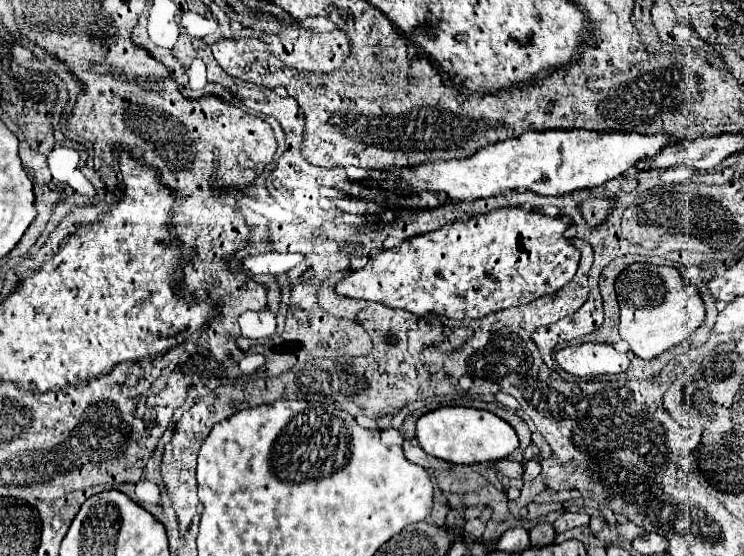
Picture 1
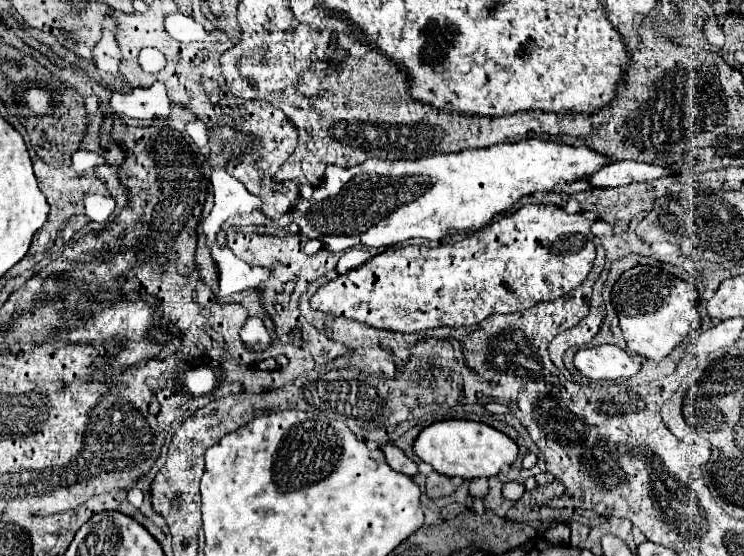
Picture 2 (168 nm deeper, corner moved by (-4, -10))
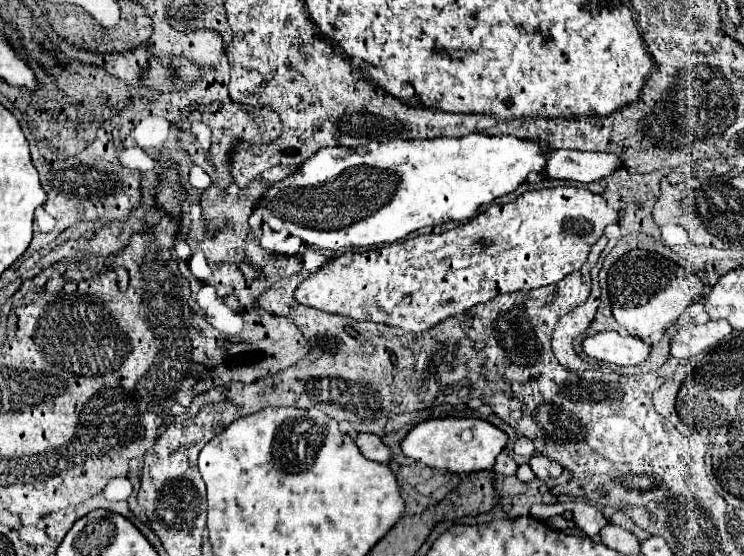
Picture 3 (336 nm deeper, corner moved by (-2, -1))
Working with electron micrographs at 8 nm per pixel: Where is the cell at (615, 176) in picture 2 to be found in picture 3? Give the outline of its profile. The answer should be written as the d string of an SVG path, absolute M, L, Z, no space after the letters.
M559 149L559 151L549 151L545 159L547 159L547 165L543 171L545 177L579 181L579 183L591 183L591 181L603 179L621 167L621 159L609 153Z

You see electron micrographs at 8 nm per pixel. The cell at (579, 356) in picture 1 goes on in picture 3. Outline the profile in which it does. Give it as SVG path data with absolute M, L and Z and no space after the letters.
M605 331L593 337L587 337L583 341L583 351L589 357L603 363L641 365L649 357L651 347L643 339L617 333L617 331Z

